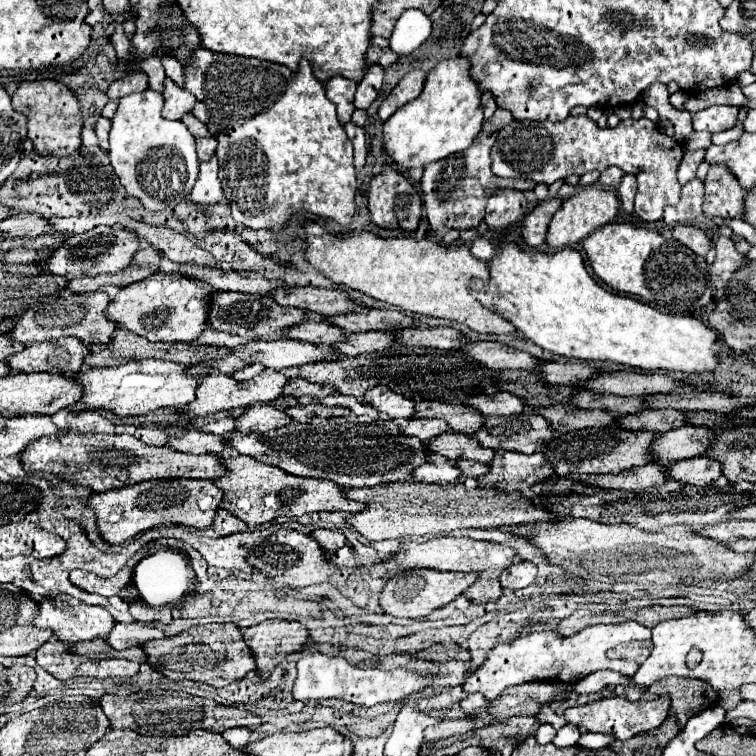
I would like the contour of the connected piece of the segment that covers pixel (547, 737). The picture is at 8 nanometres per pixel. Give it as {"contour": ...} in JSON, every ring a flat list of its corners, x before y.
{"contour":[[540,724,540,728,538,728,538,732,536,732,536,740,540,742,540,744,548,744,548,742,552,742,554,740,554,736,556,736,556,728,552,726,552,724]]}

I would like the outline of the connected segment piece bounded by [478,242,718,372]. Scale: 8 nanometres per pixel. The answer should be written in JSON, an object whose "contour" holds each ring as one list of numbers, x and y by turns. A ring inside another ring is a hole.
{"contour":[[502,242,496,250,494,258,488,260,490,278,484,286,482,296,478,300,492,308,496,314,506,318,516,326,528,340,538,344,544,350,566,358,582,358,582,360,610,360,616,364,626,364,642,370,684,370,684,372,702,372,714,370,718,364,718,356,712,350,716,342,716,332,704,326,696,318,688,316,670,316,660,314,648,304,642,304,636,298,614,294,602,288,586,270,580,252,572,248,564,248,554,254,546,252,524,252,514,242]]}

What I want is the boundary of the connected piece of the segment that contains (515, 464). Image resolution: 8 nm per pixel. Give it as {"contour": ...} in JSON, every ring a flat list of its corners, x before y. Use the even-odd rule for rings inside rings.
{"contour":[[500,450,490,462,490,472,478,478,478,486,504,490,504,492,514,492,514,490,520,492,536,482,542,482,544,478,550,478,552,474,554,466,548,464,542,452,522,454,522,452]]}

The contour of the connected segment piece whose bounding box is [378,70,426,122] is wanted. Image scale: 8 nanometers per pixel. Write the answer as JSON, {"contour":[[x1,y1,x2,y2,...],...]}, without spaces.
{"contour":[[412,70,408,72,400,84,386,96,386,100,380,104,378,108,378,116,382,122,386,122,398,108,402,108,404,104,408,104,410,100,418,98,418,94,422,92,426,80,426,72,424,70]]}

